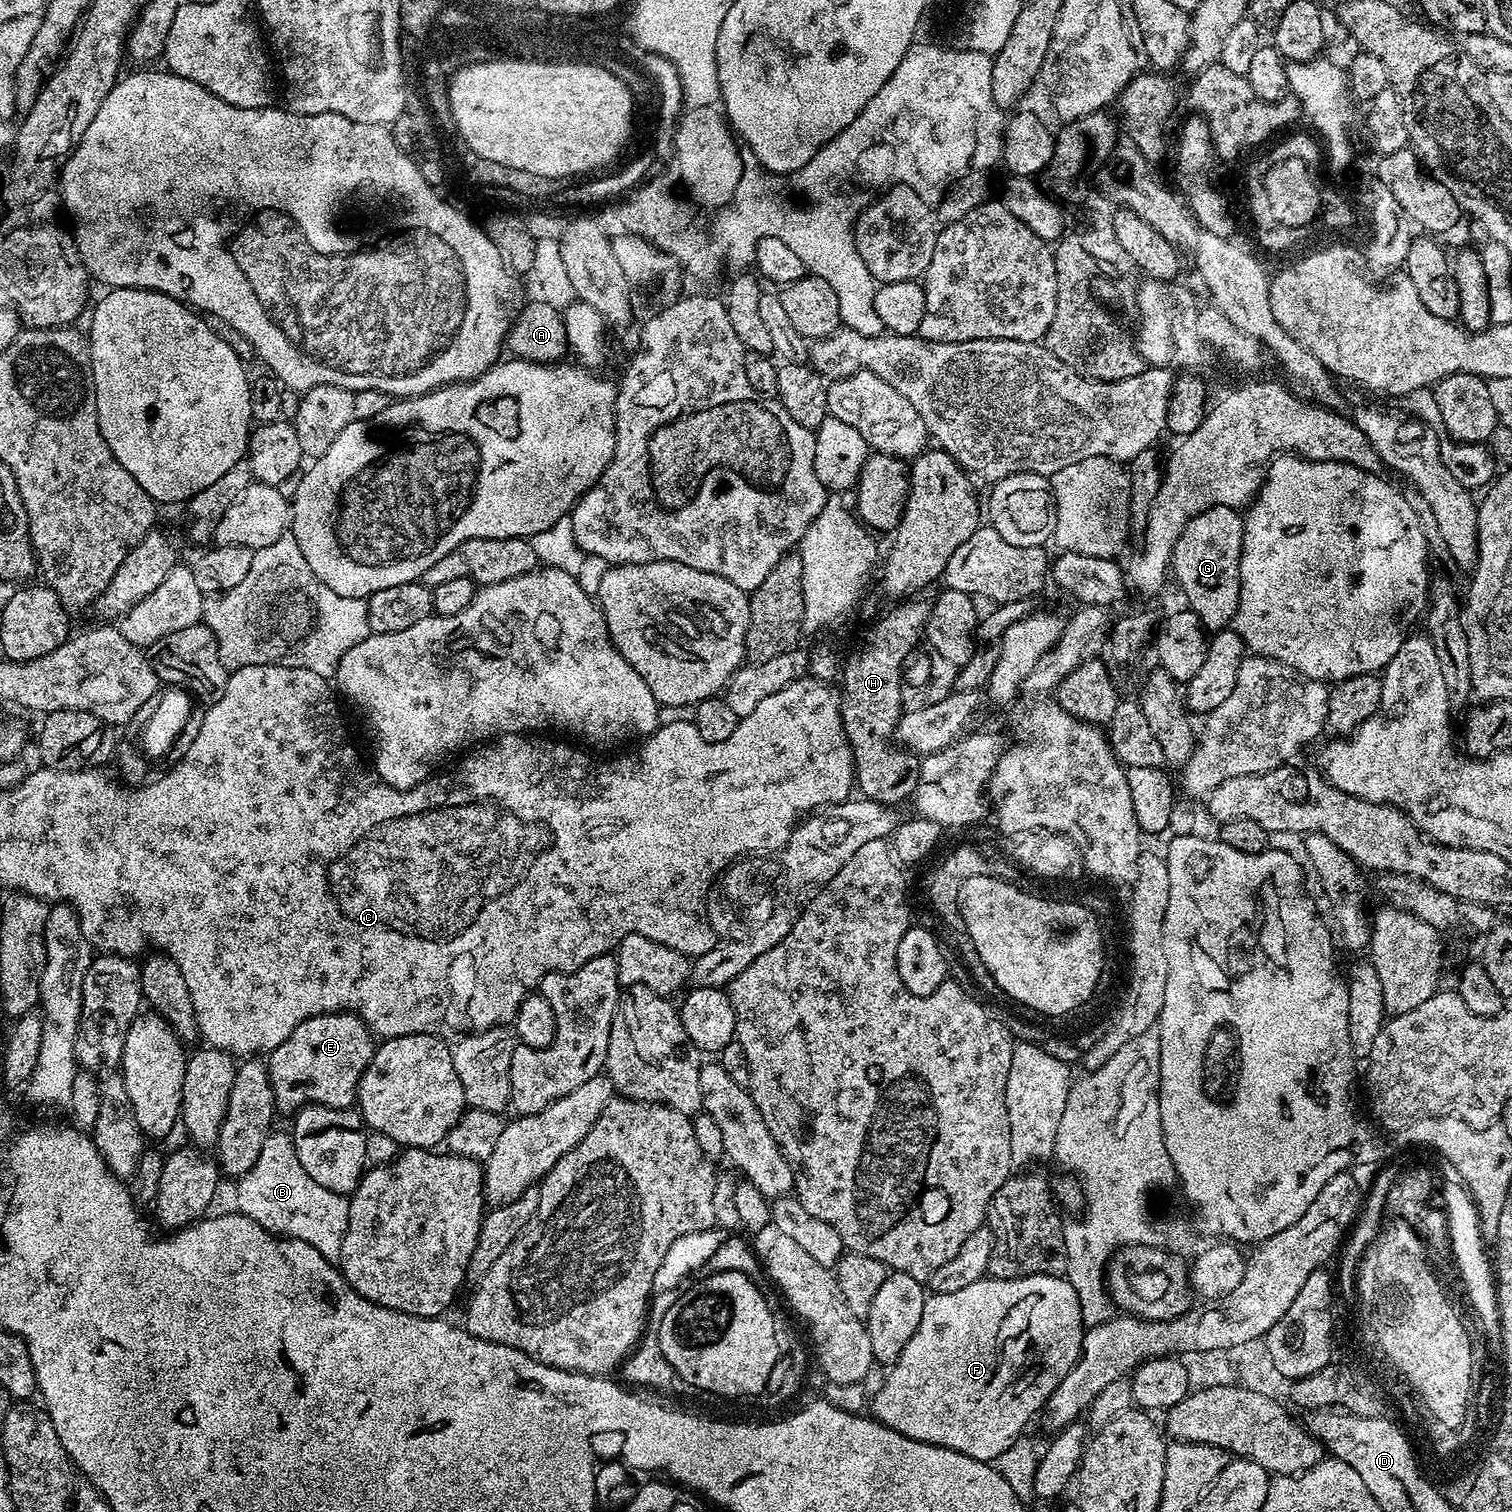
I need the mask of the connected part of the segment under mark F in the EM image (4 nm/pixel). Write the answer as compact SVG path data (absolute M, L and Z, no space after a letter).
M1023 1276L1013 1280L985 1278L973 1282L971 1286L966 1286L962 1290L932 1292L922 1306L922 1322L918 1322L918 1330L914 1330L914 1338L906 1342L906 1350L902 1350L896 1363L887 1369L888 1377L885 1378L884 1385L877 1390L873 1400L871 1397L871 1415L880 1424L885 1424L890 1430L911 1440L923 1444L936 1444L939 1448L949 1448L975 1460L994 1462L1002 1453L1010 1450L1010 1446L1014 1446L1016 1440L1025 1435L1024 1427L1031 1422L1032 1415L1035 1412L1037 1415L1043 1409L1048 1396L1054 1394L1058 1382L1062 1382L1062 1378L1066 1378L1068 1371L1076 1365L1085 1331L1085 1325L1080 1319L1078 1294L1064 1276Z

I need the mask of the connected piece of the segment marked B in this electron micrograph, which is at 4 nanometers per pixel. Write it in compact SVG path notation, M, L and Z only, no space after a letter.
M273 1131L262 1145L262 1154L258 1154L258 1162L249 1172L239 1177L236 1184L236 1204L241 1216L258 1222L273 1236L289 1240L301 1240L322 1254L322 1258L333 1262L339 1261L342 1254L342 1238L346 1238L348 1229L348 1196L340 1196L337 1192L326 1190L326 1186L318 1186L306 1170L302 1170L302 1162L298 1162L298 1154L292 1145L292 1137L287 1131Z

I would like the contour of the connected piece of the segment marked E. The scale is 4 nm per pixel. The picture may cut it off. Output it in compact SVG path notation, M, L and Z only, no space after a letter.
M327 1012L321 1016L306 1018L292 1031L290 1038L282 1042L282 1046L267 1053L266 1063L276 1103L275 1111L295 1114L301 1108L307 1108L309 1104L321 1104L327 1108L353 1107L356 1104L356 1091L360 1079L366 1066L370 1066L370 1058L375 1054L377 1047L372 1031L365 1026L360 1016L355 1016L352 1012Z

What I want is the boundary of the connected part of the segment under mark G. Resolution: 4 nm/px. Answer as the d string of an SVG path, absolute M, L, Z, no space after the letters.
M1214 506L1188 521L1182 530L1178 542L1172 551L1171 575L1176 576L1184 596L1188 599L1187 607L1202 622L1209 633L1223 632L1235 621L1240 597L1240 559L1242 558L1242 538L1244 537L1244 516L1230 506Z

